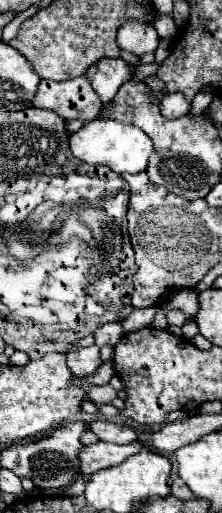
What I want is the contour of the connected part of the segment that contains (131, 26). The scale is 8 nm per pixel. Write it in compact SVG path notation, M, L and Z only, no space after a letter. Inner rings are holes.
M131 19L119 27L117 43L125 51L143 55L143 53L153 53L157 49L159 35L157 35L153 23Z

